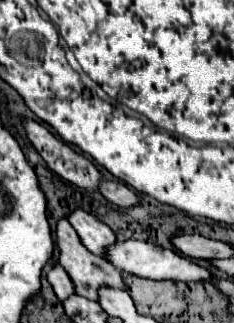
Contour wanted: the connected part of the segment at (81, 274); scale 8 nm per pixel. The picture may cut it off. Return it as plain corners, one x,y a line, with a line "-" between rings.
62,218
56,226
56,244
60,248
60,266
64,266
64,270
68,272
68,276
72,278
72,282
76,284
76,294
88,298
88,300
98,300
98,290
108,286
108,288
126,288
122,274
116,266
112,266
106,258
98,258
94,254
90,254
90,250
80,242
76,230
70,226
70,222
66,218

